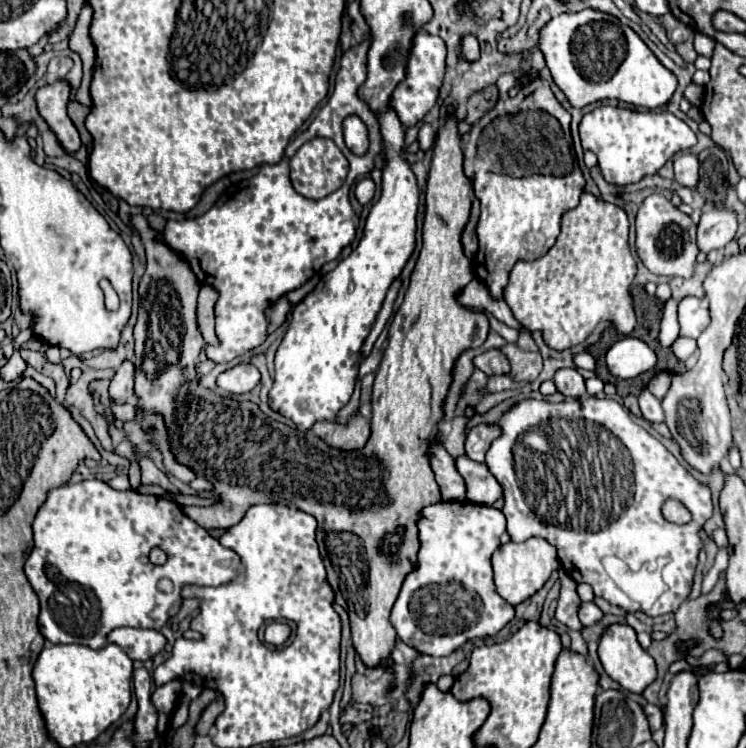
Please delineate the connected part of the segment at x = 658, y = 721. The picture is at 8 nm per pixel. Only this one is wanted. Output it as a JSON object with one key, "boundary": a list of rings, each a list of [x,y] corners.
{"boundary":[[[651,703],[643,705],[643,713],[647,715],[651,731],[655,731],[655,729],[659,729],[663,725],[663,711],[657,705],[651,705]]]}

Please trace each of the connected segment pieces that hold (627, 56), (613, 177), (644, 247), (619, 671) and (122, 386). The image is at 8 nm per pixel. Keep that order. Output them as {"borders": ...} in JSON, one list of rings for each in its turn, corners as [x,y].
{"borders":[[[[585,9],[579,13],[563,13],[553,17],[541,31],[539,49],[545,53],[547,67],[557,87],[567,95],[573,107],[583,107],[603,99],[617,99],[637,107],[641,105],[641,107],[657,109],[657,107],[665,107],[673,91],[677,89],[677,77],[661,65],[661,61],[653,55],[653,51],[639,39],[639,35],[631,27],[623,25],[617,17],[595,9]]],[[[595,107],[581,121],[583,149],[599,157],[603,179],[611,185],[631,185],[647,175],[655,175],[675,153],[697,143],[689,125],[669,111],[631,111],[621,107]]],[[[653,193],[641,203],[635,219],[635,229],[637,229],[637,241],[635,241],[637,255],[651,273],[663,277],[683,277],[683,279],[693,277],[699,247],[697,247],[697,225],[691,221],[689,215],[679,211],[663,195]]],[[[629,625],[607,627],[607,631],[603,633],[603,637],[599,641],[599,659],[605,667],[605,671],[609,673],[609,677],[615,679],[617,683],[621,683],[621,687],[631,693],[643,693],[645,687],[649,687],[657,677],[655,659],[639,645],[635,629]]],[[[125,361],[115,377],[111,379],[111,385],[109,385],[109,399],[117,405],[123,405],[123,403],[131,403],[135,399],[135,393],[133,393],[133,363],[131,361]]]]}

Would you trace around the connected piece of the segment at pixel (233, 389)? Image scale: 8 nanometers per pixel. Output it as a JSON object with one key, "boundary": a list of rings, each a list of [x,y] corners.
{"boundary":[[[239,363],[239,365],[223,371],[217,377],[217,387],[225,389],[229,393],[241,395],[241,393],[249,393],[259,383],[259,379],[261,379],[261,375],[255,365]]]}

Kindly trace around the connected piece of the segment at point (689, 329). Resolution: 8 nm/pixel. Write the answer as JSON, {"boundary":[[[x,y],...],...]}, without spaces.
{"boundary":[[[685,297],[679,303],[681,335],[697,339],[709,327],[709,305],[705,299]]]}

